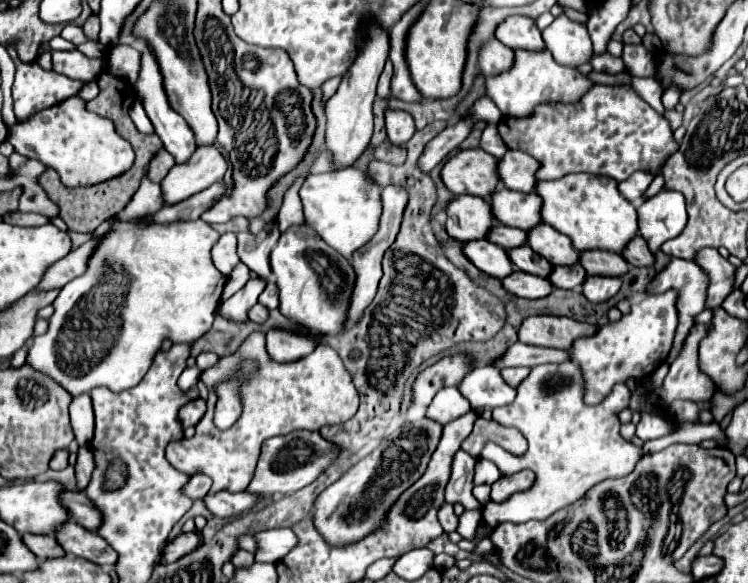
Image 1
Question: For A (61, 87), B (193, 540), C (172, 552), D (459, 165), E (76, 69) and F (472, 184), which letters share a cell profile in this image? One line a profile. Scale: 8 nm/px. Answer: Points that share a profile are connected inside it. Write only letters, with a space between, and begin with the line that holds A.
A
B C
D F
E

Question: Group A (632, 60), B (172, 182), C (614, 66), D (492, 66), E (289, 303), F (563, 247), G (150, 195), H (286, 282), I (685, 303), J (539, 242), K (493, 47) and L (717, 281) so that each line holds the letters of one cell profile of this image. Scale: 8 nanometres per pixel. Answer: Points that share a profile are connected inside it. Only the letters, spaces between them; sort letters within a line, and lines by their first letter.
A
B
C
D K
E H
F J
G
I
L

